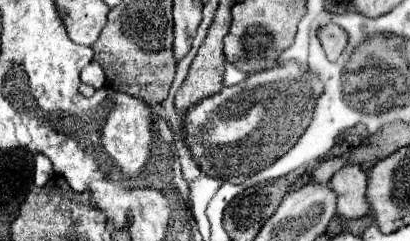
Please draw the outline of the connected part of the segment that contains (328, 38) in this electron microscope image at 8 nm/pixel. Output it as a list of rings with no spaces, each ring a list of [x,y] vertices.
[[[328,23],[324,29],[322,29],[322,35],[318,35],[328,59],[338,59],[340,53],[344,51],[346,43],[348,43],[348,35],[342,27],[338,27],[336,23]]]

